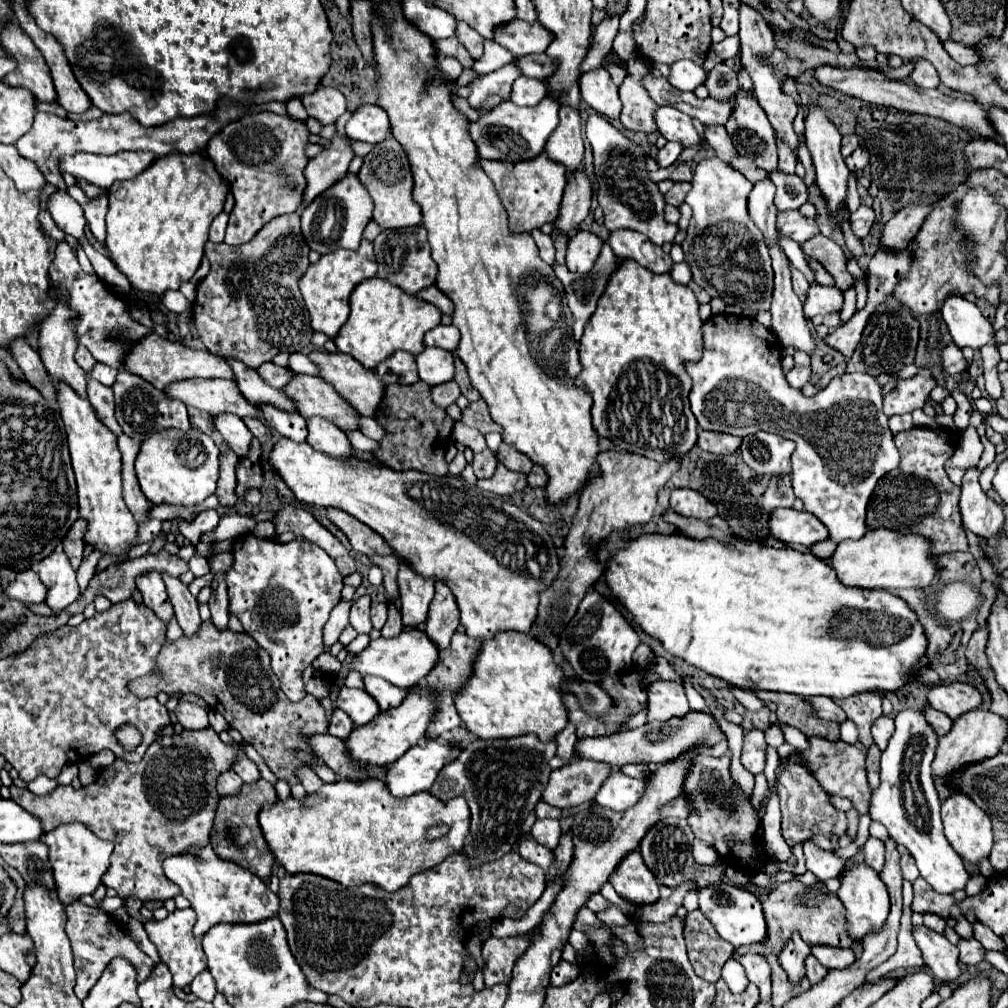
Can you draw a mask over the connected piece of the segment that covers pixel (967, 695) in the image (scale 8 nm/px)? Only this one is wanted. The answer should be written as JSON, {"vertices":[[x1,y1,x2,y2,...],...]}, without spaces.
{"vertices":[[966,683,936,685,928,693,928,703,932,709,946,713,954,721,960,715,978,709,982,703,982,695]]}

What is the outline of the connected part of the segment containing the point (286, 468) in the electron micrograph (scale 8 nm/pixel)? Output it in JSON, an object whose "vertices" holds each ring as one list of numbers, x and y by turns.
{"vertices":[[280,439,274,449,272,449,272,455,270,455,270,463,272,467,280,473,280,477,286,481,286,485,294,491,296,499,302,501,302,503,308,503,308,505,314,505,314,507,336,507,336,509,342,509,346,513,350,513,352,517,360,519,362,523,366,523,370,529,374,529,396,553,398,559,402,559,404,563,408,563,416,573,424,575,424,579,434,579,434,581,444,581,452,595,456,597,456,603,458,603,458,609,460,609,460,623,466,627,466,635,474,637,474,639,480,639,480,641,486,641,486,639,492,639,498,631,522,631,522,633,528,633,530,627,532,627,532,621,536,617,536,607,538,607,538,593,542,589,548,589,550,583,556,579,556,573,560,571,560,565,558,565,558,559,556,559,556,547,554,547,554,541,552,537,546,533,546,529,542,527,540,521,536,521,534,517,530,517,528,513,524,513,522,509,518,509,516,505,512,505,510,501,504,501,504,499,498,499,494,495,486,495,484,491,466,485,466,481,462,477,452,477,452,475,446,475,446,477,436,477,436,475,428,475,428,473,420,473,416,469,408,469,408,471,394,471,390,467,380,467,380,465,374,465,370,461,334,461,334,457,326,457,326,453,320,453,316,449,312,449,308,443,296,443,296,441,290,441,290,439]]}

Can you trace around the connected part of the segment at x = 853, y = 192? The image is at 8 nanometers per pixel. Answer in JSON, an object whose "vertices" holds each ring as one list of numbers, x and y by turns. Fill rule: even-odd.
{"vertices":[[850,172,848,177,848,195,846,199,847,209,852,213,861,205,861,198,857,189,858,179,855,172]]}

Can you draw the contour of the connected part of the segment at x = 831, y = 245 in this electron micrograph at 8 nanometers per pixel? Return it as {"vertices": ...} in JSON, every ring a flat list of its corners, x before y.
{"vertices":[[816,235,810,241,806,241,802,245,802,249,804,249,804,255,816,257,826,267,826,271,834,277,836,287,840,291,848,291,848,289,852,289,856,285,856,279,846,269,844,251,832,239,828,239,824,235]]}

